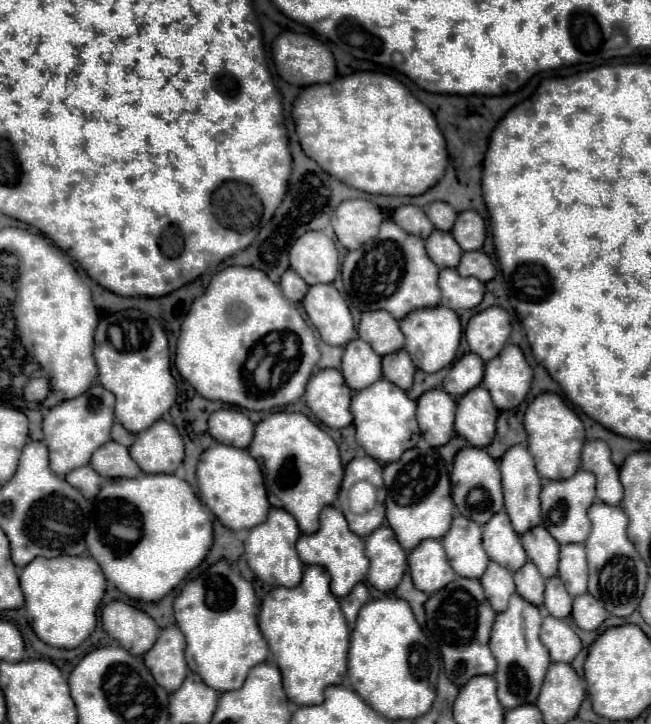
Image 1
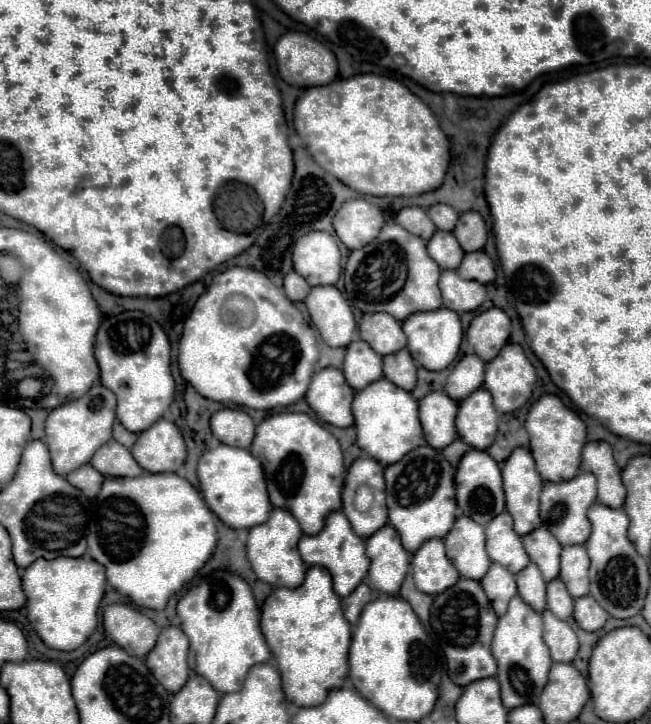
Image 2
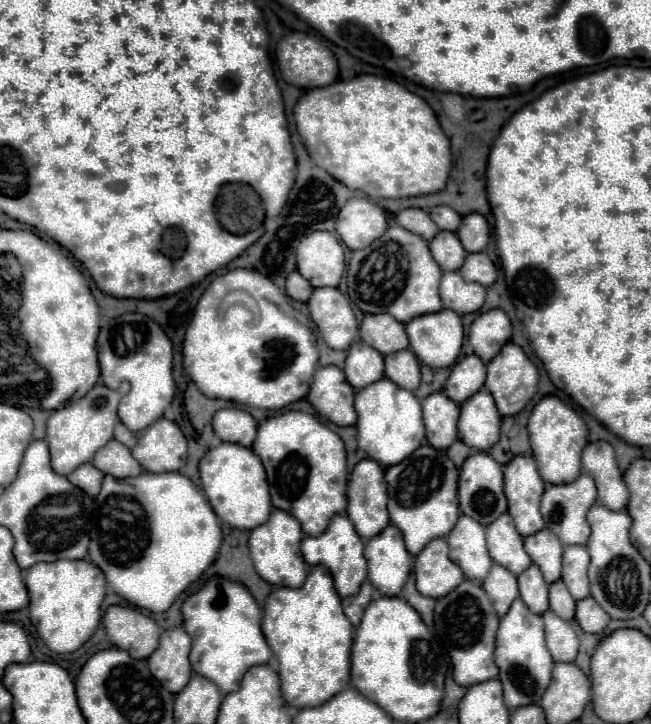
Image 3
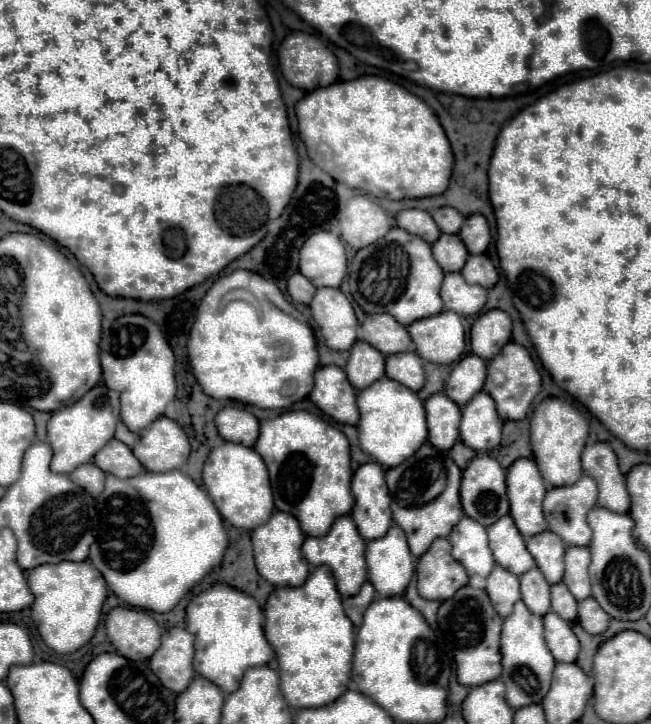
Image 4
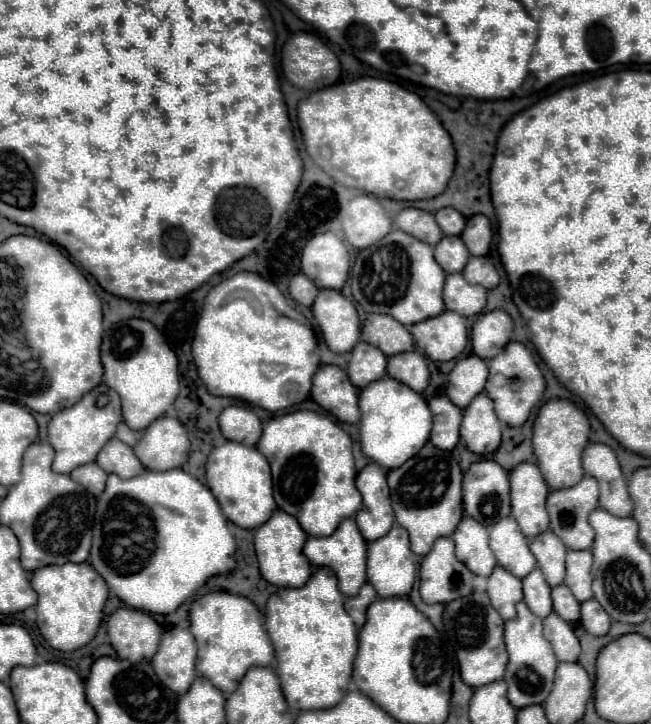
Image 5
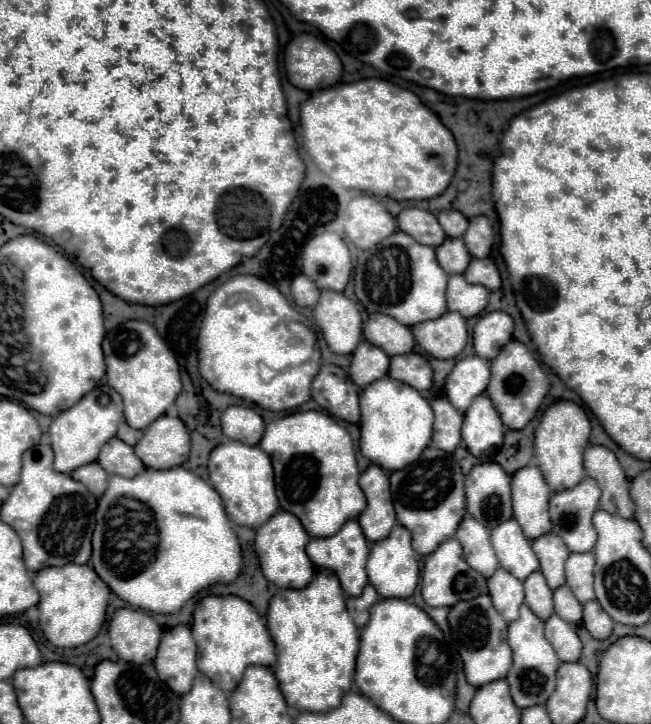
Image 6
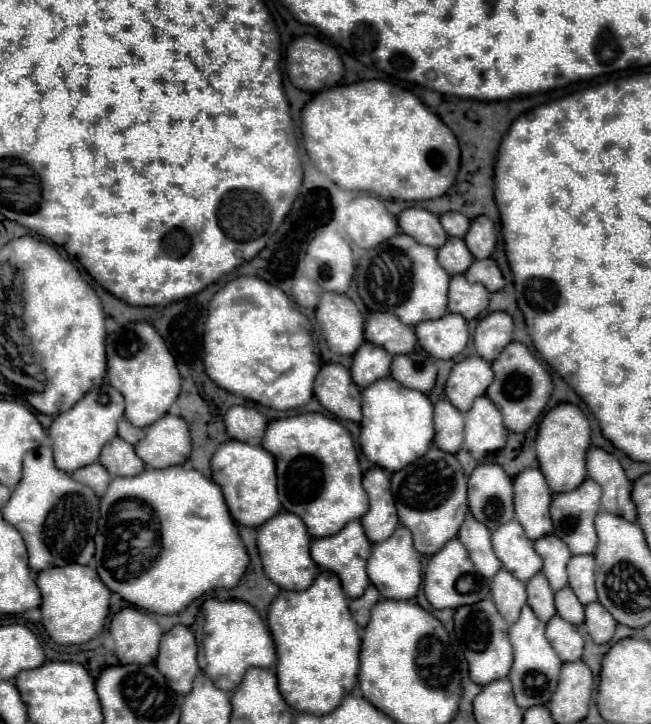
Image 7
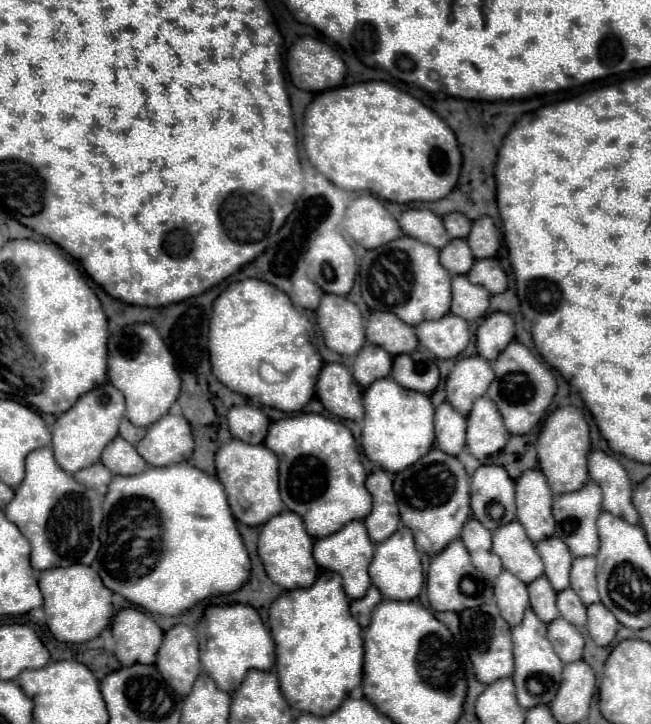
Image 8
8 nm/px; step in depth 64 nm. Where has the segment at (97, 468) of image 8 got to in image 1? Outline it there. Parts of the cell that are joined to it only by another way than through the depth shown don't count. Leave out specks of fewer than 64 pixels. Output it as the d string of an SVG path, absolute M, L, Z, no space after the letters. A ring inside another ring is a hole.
M82 466L82 468L72 470L66 476L66 482L72 484L72 486L76 486L76 490L80 490L86 498L96 498L96 494L100 492L102 478L90 466Z

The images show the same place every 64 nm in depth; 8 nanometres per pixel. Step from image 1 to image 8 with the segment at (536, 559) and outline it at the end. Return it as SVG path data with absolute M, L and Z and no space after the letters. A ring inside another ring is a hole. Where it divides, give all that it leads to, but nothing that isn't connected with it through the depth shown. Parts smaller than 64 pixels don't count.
M546 538L544 542L536 544L540 558L544 558L544 574L552 582L556 592L570 586L570 566L574 556L570 554L568 546L560 538Z

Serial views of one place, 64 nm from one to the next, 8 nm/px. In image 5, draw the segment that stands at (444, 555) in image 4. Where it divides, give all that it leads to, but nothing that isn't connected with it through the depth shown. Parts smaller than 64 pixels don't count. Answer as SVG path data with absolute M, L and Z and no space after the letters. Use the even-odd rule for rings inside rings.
M440 538L420 564L420 596L426 604L448 604L474 592L474 574L454 554L452 538Z

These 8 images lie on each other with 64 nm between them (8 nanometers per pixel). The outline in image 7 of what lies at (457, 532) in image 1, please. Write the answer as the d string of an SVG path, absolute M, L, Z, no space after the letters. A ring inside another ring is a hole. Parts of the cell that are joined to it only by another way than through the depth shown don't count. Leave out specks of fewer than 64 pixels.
M470 516L470 518L466 518L464 526L460 528L458 538L460 538L460 542L464 542L476 570L480 570L480 574L486 580L490 580L502 566L492 550L490 530L482 522L476 522L476 518Z

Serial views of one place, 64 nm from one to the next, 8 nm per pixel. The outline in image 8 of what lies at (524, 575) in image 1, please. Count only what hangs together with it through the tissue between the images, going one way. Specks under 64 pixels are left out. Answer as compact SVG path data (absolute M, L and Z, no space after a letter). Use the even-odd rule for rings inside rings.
M546 576L536 578L536 582L528 584L528 592L530 592L530 606L536 612L536 616L542 622L552 622L558 616L558 608L556 608L556 592L552 590L550 582Z

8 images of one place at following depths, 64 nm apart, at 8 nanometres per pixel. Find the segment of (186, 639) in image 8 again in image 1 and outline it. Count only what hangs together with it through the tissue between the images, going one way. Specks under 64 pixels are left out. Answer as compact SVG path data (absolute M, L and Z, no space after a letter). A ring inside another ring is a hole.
M168 626L160 632L156 646L144 656L144 664L156 678L156 684L164 686L168 692L174 692L182 686L188 666L184 660L186 638L178 626Z

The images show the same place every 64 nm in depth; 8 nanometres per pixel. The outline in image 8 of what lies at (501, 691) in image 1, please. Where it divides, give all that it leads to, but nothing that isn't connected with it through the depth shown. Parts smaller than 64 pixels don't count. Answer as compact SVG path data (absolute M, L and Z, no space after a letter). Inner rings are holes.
M530 608L528 614L524 614L524 622L512 628L512 642L514 642L514 664L516 664L512 680L516 682L516 696L520 706L534 708L540 704L550 704L560 686L564 664L560 662L560 658L552 650L552 644L546 638L546 624L540 622L540 618Z

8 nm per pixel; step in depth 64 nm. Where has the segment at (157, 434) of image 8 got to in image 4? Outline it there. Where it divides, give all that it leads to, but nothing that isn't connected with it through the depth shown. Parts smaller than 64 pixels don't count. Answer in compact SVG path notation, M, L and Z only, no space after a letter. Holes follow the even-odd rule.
M162 416L142 434L132 452L150 472L178 470L188 460L190 442L174 420Z

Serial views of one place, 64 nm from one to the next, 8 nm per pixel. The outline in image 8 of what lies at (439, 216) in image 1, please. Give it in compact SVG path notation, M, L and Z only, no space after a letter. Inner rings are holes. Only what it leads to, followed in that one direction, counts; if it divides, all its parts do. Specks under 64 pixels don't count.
M448 214L444 216L444 226L450 238L466 238L470 234L472 220L468 220L464 214Z

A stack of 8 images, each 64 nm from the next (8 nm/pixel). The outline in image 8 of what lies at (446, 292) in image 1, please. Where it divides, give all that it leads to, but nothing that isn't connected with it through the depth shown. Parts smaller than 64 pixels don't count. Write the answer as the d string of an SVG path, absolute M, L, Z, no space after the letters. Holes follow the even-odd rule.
M466 276L452 278L452 308L450 308L452 314L464 320L476 320L486 314L488 300L490 292L484 290L482 286L468 282Z

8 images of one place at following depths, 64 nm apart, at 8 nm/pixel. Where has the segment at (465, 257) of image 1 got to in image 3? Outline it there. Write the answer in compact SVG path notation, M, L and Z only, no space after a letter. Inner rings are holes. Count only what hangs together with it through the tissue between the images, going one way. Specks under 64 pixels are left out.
M484 252L468 254L458 272L466 282L478 282L482 286L492 286L496 282L496 266Z

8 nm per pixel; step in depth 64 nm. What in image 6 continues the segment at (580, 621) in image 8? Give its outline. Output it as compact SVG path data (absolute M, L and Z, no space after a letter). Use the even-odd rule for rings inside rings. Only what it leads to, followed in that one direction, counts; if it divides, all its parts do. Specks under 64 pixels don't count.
M560 586L554 590L554 610L568 624L578 624L582 620L582 604L576 600L568 586Z

